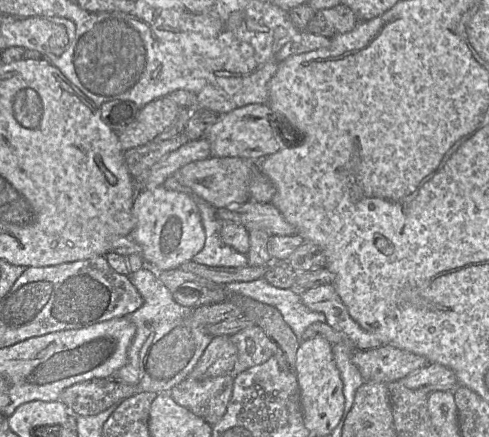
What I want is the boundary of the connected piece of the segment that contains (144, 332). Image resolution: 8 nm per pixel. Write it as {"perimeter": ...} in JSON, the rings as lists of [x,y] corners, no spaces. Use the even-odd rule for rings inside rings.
{"perimeter":[[[144,265],[129,274],[144,302],[127,316],[135,325],[136,332],[127,351],[126,364],[115,373],[124,382],[138,387],[139,393],[169,393],[190,375],[213,338],[207,332],[210,325],[193,320],[193,308],[178,304],[156,272]]]}

